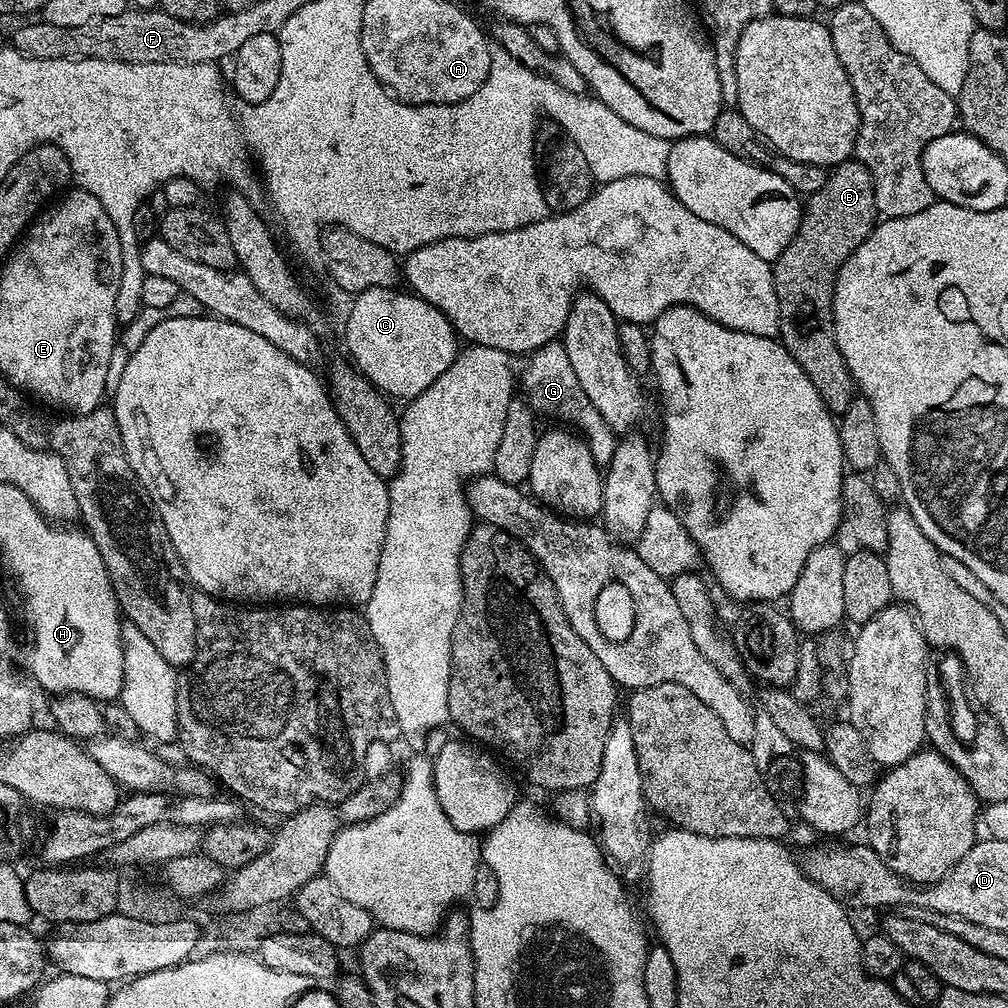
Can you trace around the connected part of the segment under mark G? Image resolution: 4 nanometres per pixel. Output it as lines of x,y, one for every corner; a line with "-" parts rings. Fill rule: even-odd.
553,342
543,344
535,352
527,353
524,369
519,369
518,384
524,387
523,399
532,407
537,417
544,416
565,416
571,427
582,437
588,445
594,462
601,466
607,466
614,458
616,449
617,433
602,418
596,407
584,396
580,389
578,378
570,366
570,357
566,355
563,343

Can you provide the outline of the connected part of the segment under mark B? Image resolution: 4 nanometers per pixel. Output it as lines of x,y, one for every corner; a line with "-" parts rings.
855,158
843,160
841,164
835,165
829,171
826,186
822,186
822,190
807,197
794,238
772,264
774,290
778,294
778,310
780,311
778,339
784,349
792,355
794,362
802,366
810,382
814,382
814,390
818,390
822,402
833,414
844,412
846,406
850,406
850,402
854,399
852,375
838,350
836,330
832,327
832,299
836,289
836,279
846,258
871,234
877,223
874,182
870,170
861,160

